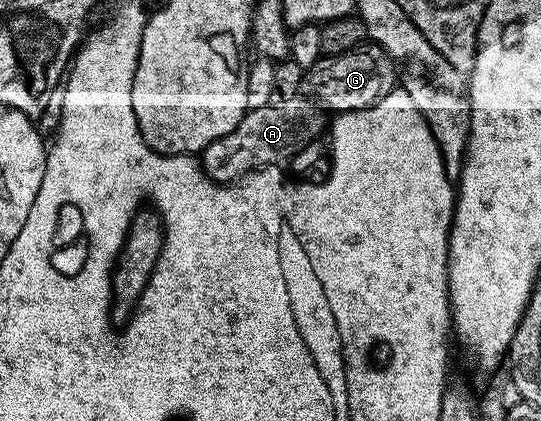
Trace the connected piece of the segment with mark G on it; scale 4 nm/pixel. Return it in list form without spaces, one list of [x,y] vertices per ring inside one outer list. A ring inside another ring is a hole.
[[[365,42],[346,54],[324,56],[319,64],[307,69],[306,92],[321,109],[329,113],[332,111],[332,114],[370,108],[397,87],[396,68],[397,61],[388,56],[386,50],[371,42]]]

